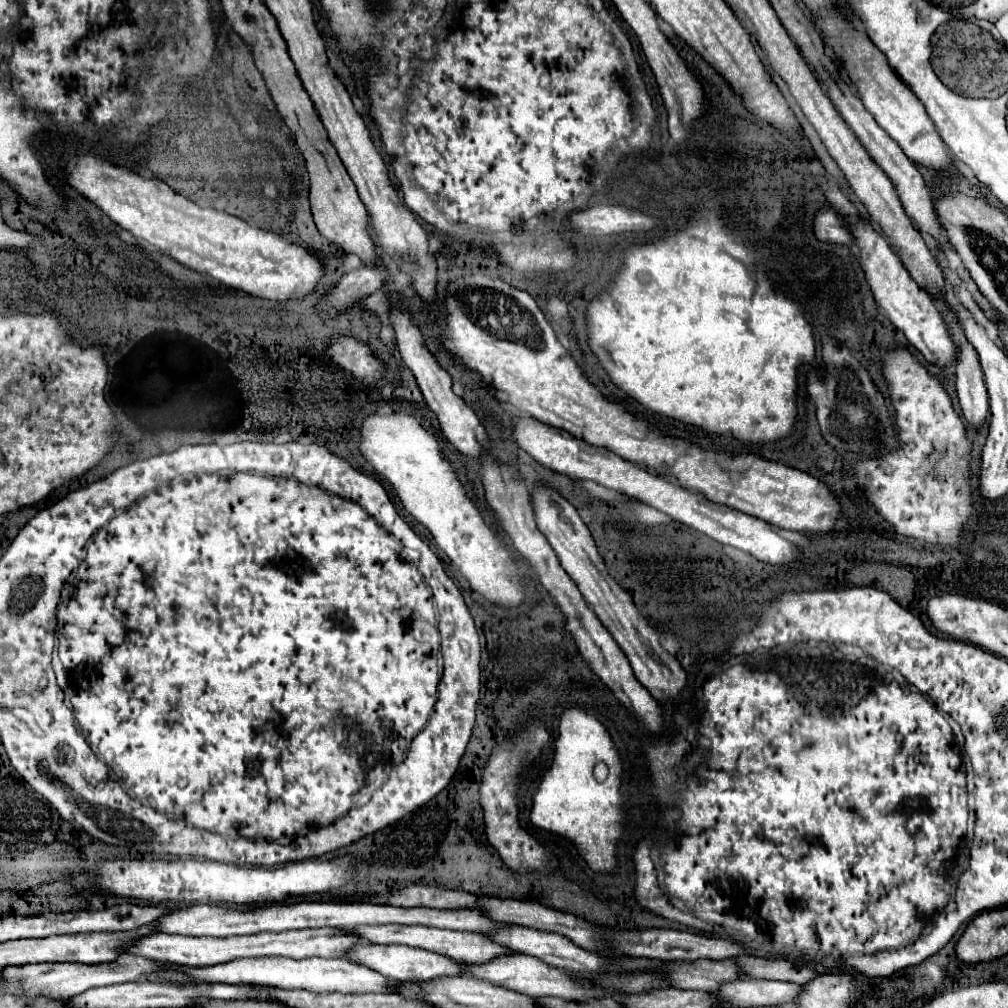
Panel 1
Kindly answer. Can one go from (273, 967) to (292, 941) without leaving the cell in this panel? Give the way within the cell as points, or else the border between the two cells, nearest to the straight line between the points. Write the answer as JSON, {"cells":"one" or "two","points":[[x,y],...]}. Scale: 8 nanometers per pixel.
{"cells":"two","points":[[219,964],[235,959],[272,956],[293,958],[294,960],[305,960],[315,957],[338,959],[341,957]]}

